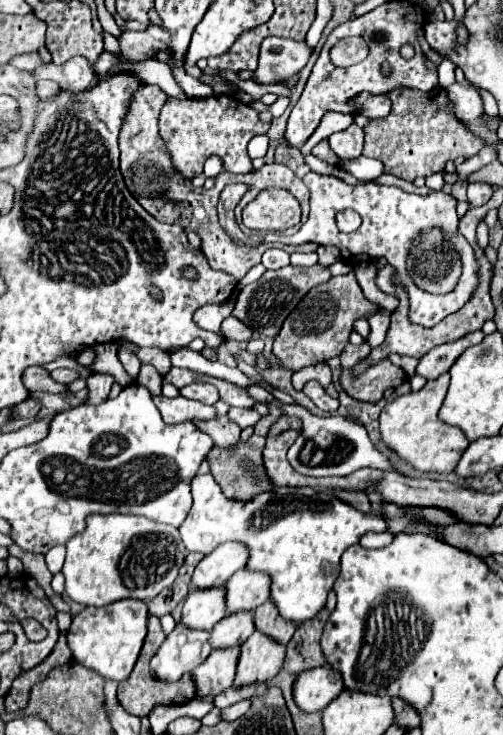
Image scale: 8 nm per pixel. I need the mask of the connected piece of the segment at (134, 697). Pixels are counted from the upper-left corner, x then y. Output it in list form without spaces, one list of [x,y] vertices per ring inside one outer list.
[[[149,616],[149,632],[147,632],[147,638],[145,638],[145,644],[141,648],[141,654],[139,654],[139,660],[131,672],[131,676],[119,684],[117,688],[117,698],[121,702],[121,706],[125,708],[127,714],[133,714],[133,716],[149,716],[149,712],[155,708],[155,706],[171,706],[171,704],[185,704],[189,700],[195,698],[195,688],[193,688],[193,678],[191,674],[185,674],[185,678],[169,684],[169,682],[161,682],[157,680],[151,670],[149,670],[149,660],[153,658],[153,654],[159,650],[159,646],[163,644],[165,640],[165,632],[161,630],[161,624],[159,624],[159,618],[157,616]]]

